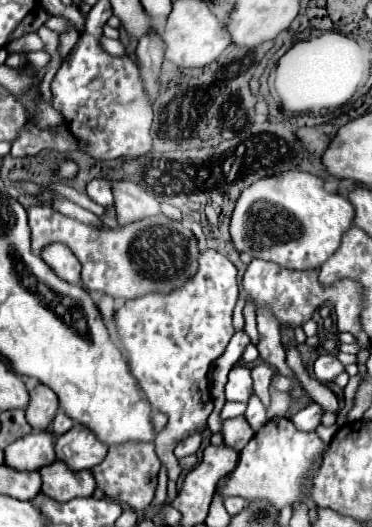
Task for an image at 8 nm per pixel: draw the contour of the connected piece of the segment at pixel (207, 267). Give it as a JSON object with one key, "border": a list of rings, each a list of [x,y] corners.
{"border":[[[203,250],[199,272],[181,290],[127,300],[115,310],[113,328],[127,354],[131,374],[147,394],[153,410],[169,416],[167,426],[155,438],[155,450],[171,480],[177,480],[181,474],[179,460],[173,454],[175,446],[207,430],[207,418],[213,412],[207,372],[235,334],[231,324],[235,304],[237,268],[219,252]]]}

